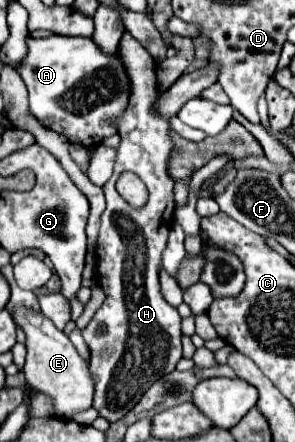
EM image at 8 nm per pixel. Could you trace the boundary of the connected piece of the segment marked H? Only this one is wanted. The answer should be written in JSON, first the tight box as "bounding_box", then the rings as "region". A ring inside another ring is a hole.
{"bounding_box":[82,31,182,423],"region":[[[128,31],[120,39],[118,59],[124,63],[130,79],[130,99],[124,115],[118,119],[118,133],[122,137],[114,175],[102,187],[106,195],[106,211],[102,213],[96,273],[98,283],[106,293],[104,305],[96,311],[82,337],[90,347],[90,365],[96,377],[96,391],[92,407],[110,423],[122,419],[144,395],[144,391],[160,377],[174,371],[182,357],[178,311],[166,303],[160,293],[158,269],[162,265],[162,251],[166,247],[168,231],[174,215],[174,179],[170,177],[170,157],[176,145],[168,133],[168,121],[158,113],[158,79],[154,57]],[[122,171],[136,173],[148,187],[148,201],[144,207],[130,207],[116,191],[116,181]],[[98,323],[106,323],[106,335],[98,337]]]}

